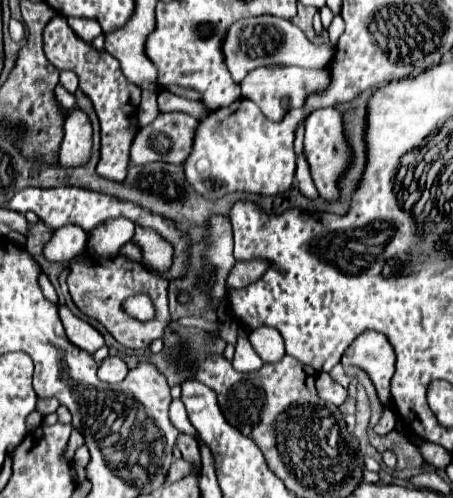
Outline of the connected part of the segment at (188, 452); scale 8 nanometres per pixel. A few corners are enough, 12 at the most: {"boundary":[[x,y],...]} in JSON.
{"boundary":[[186,433],[178,435],[178,449],[190,463],[200,461],[198,441]]}

